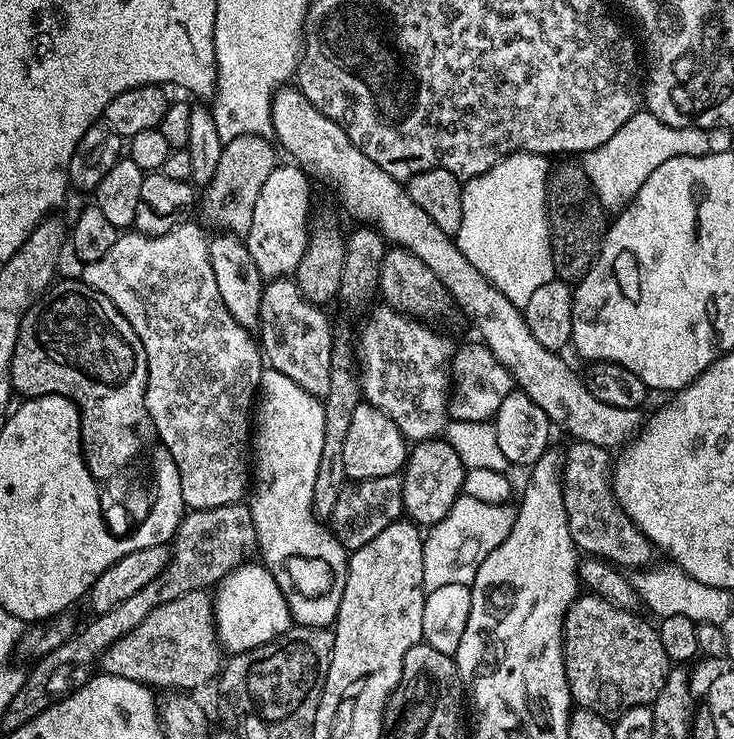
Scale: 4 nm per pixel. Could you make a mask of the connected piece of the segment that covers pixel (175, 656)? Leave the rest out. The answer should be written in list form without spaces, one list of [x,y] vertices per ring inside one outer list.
[[[205,589],[182,594],[174,601],[166,602],[152,609],[140,625],[135,626],[124,637],[118,638],[99,658],[98,668],[101,673],[130,678],[139,684],[146,684],[159,690],[192,690],[200,688],[217,679],[222,671],[222,649],[216,637],[216,615],[212,609],[213,597]]]

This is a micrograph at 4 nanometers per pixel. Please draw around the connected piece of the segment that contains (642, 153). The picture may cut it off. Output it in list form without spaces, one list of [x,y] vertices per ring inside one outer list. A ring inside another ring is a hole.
[[[638,110],[610,142],[602,142],[602,146],[583,153],[582,167],[605,213],[619,214],[631,204],[642,182],[646,182],[662,162],[679,156],[706,156],[713,151],[714,144],[708,136],[711,135],[705,129],[666,126],[666,122],[654,118],[652,112]]]

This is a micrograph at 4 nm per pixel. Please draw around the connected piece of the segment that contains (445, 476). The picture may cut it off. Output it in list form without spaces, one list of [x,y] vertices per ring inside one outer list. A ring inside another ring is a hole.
[[[433,438],[431,440],[421,440],[411,445],[408,459],[404,461],[402,475],[402,502],[404,503],[404,516],[417,526],[431,526],[442,522],[446,514],[450,514],[450,506],[462,495],[465,466],[462,458],[458,458],[458,453],[454,446],[448,444],[447,439]]]

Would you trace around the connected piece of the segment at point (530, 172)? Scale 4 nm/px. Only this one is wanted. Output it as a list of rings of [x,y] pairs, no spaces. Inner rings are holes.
[[[513,152],[481,176],[474,176],[462,184],[462,226],[458,226],[458,234],[454,237],[458,250],[466,254],[474,270],[478,270],[521,309],[541,286],[554,279],[552,239],[548,233],[549,175],[549,157],[538,152]]]

